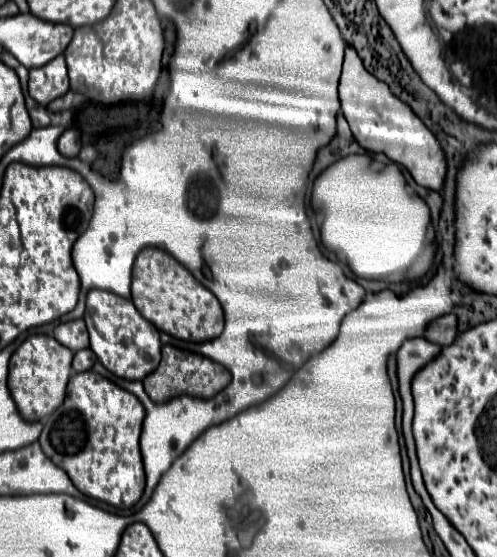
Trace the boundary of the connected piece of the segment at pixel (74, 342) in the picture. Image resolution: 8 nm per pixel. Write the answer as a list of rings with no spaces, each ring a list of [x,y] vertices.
[[[82,318],[78,320],[70,320],[70,322],[62,322],[54,328],[54,338],[64,344],[66,348],[70,348],[72,352],[82,350],[88,346],[88,332],[86,332],[86,324]]]

